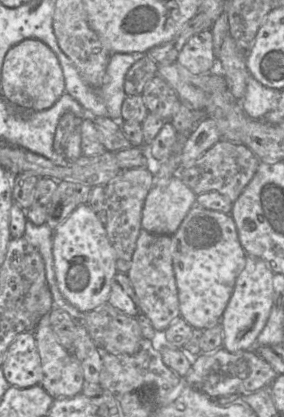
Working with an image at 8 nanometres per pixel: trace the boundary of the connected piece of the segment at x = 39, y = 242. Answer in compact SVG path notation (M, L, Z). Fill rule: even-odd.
M27 220L25 225L24 238L39 250L43 258L47 286L52 294L54 306L63 309L78 323L81 323L84 312L79 311L65 299L57 284L53 258L53 235L54 230L51 229L46 223L37 226L31 221Z

